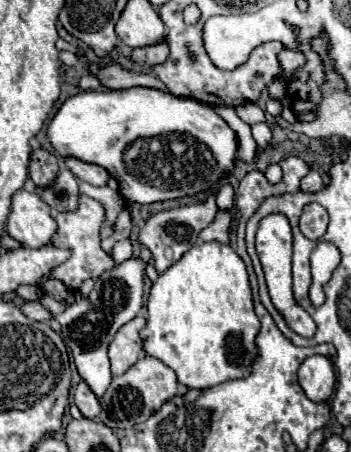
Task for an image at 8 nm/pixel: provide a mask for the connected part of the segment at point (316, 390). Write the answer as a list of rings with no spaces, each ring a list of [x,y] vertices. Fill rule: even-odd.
[[[312,355],[298,369],[298,381],[312,401],[328,401],[334,393],[334,367],[328,357]]]

